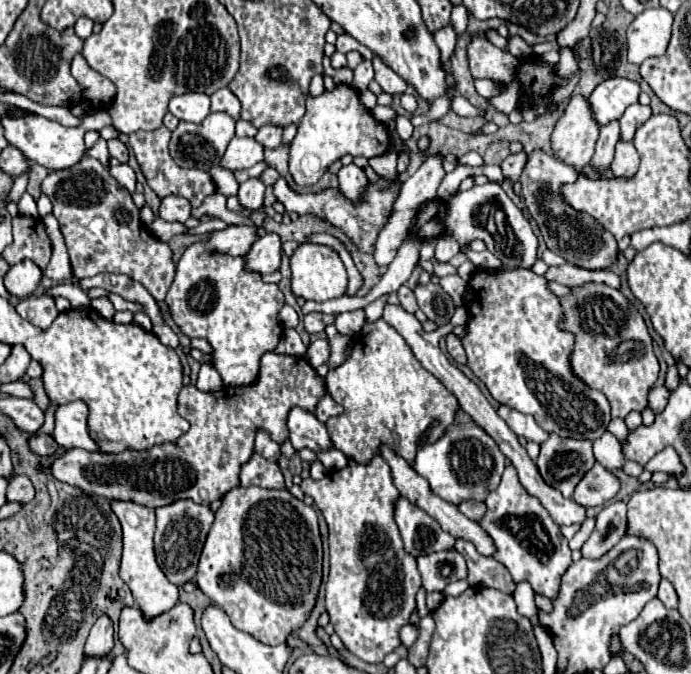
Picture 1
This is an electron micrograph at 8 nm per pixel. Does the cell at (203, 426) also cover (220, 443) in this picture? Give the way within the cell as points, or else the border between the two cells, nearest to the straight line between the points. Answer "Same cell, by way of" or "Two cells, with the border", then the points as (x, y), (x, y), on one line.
Same cell, by way of (211, 438)

